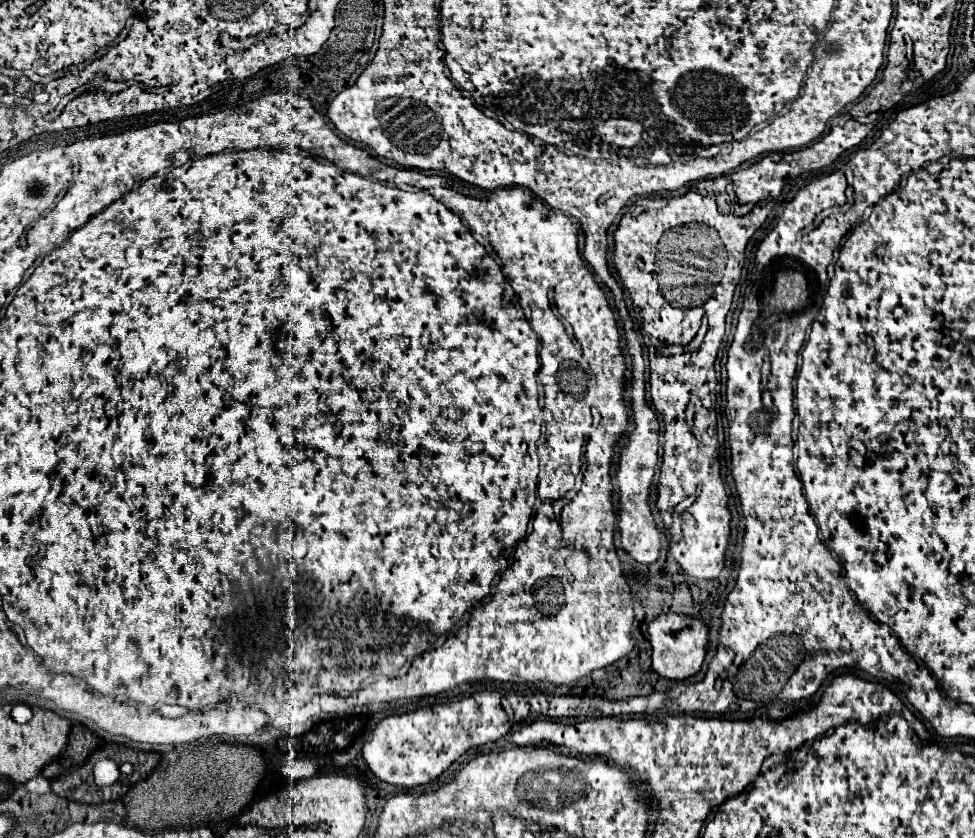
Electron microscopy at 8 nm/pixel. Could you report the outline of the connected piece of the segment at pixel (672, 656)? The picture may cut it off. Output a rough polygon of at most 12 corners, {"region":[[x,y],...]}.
{"region":[[663,614],[649,624],[653,670],[687,680],[701,670],[709,626]]}

